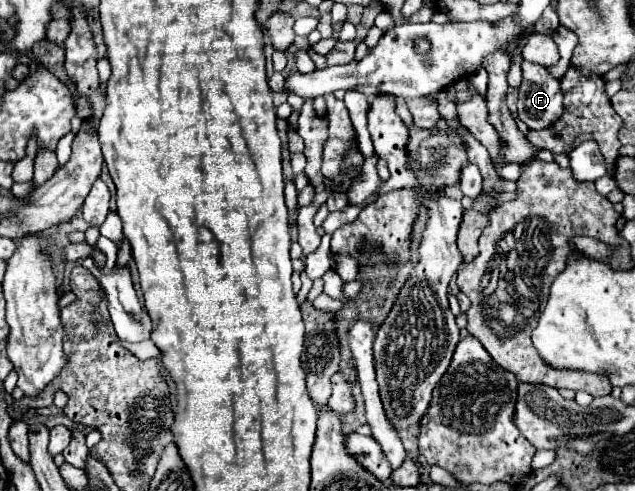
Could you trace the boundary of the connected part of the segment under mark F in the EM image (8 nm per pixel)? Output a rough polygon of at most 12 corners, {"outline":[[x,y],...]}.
{"outline":[[521,63],[519,117],[529,129],[563,111],[559,81],[539,63]]}

